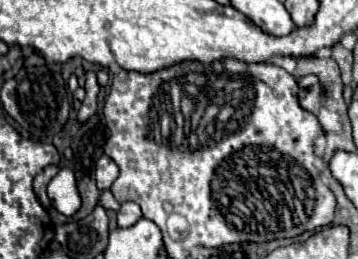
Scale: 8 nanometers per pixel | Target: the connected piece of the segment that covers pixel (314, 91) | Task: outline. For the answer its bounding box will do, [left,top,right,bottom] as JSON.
[298,74,322,114]

